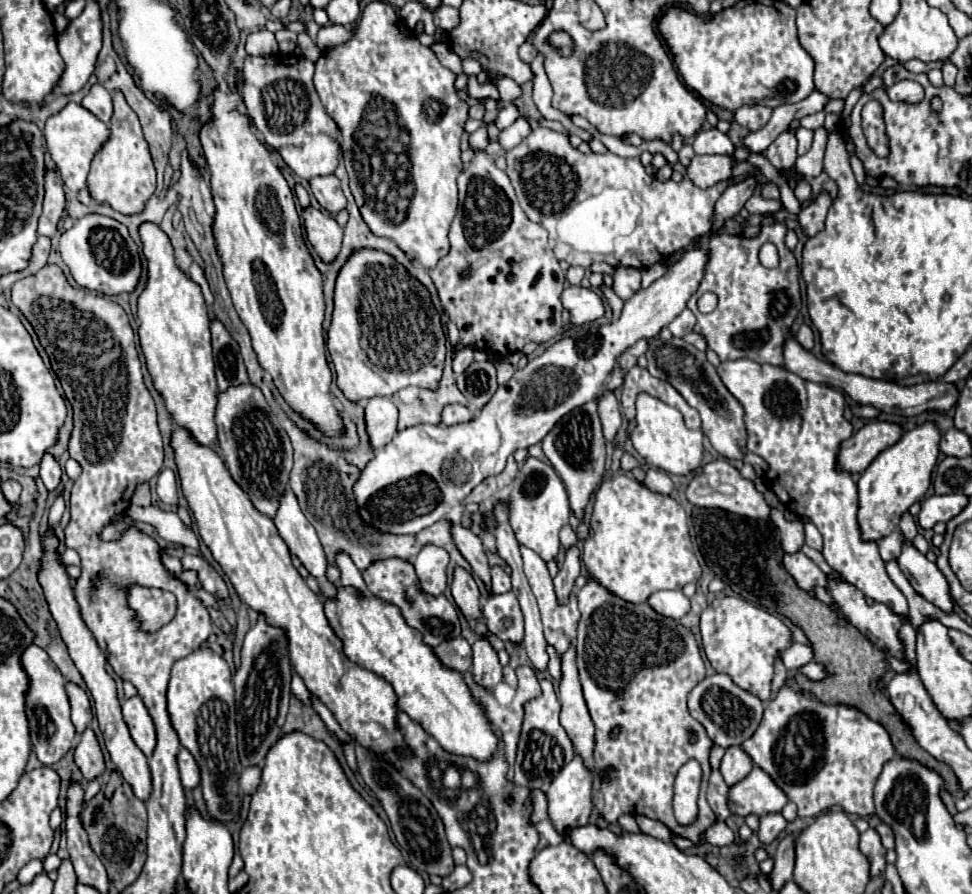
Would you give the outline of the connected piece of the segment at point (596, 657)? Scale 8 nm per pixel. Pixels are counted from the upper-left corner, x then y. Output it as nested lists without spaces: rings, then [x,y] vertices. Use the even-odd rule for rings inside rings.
[[[589,573],[585,575],[587,575],[587,585],[577,591],[581,621],[579,621],[575,649],[577,649],[577,667],[579,667],[579,679],[583,685],[583,695],[585,695],[591,719],[595,723],[595,767],[597,767],[597,773],[607,769],[607,775],[605,779],[599,781],[597,795],[595,795],[597,813],[607,823],[615,823],[625,813],[645,815],[645,817],[665,823],[675,835],[687,837],[697,845],[705,829],[715,823],[715,813],[705,801],[707,779],[711,773],[709,751],[713,747],[713,741],[709,739],[709,735],[705,735],[705,727],[701,727],[701,723],[697,723],[697,719],[693,719],[687,711],[687,695],[705,677],[705,665],[703,665],[695,635],[691,633],[691,629],[687,629],[679,621],[673,621],[669,617],[655,613],[647,603],[635,605],[635,603],[623,601],[621,597],[601,587],[601,583],[593,579],[593,575]],[[615,725],[621,727],[621,733],[617,735],[617,739],[611,739],[609,733]],[[691,731],[697,735],[695,743],[689,743]],[[689,759],[697,759],[703,767],[699,815],[695,823],[679,825],[671,807],[673,779],[679,767],[687,763]]]

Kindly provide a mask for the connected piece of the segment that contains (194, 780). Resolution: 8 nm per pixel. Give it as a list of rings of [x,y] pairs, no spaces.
[[[181,747],[181,751],[177,753],[177,765],[179,765],[179,775],[181,775],[181,783],[185,789],[193,789],[199,785],[199,769],[197,763],[193,759],[193,755],[189,755],[187,749]]]

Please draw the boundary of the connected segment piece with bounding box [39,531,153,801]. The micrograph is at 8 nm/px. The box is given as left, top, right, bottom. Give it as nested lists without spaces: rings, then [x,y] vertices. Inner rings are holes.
[[[51,531],[45,533],[45,539],[43,539],[43,547],[45,547],[45,555],[43,555],[43,569],[39,573],[39,583],[45,591],[45,599],[49,603],[49,611],[53,615],[53,619],[57,621],[59,625],[59,631],[61,631],[61,637],[69,649],[69,655],[71,659],[75,661],[77,669],[81,671],[91,695],[93,695],[93,701],[95,701],[95,709],[97,709],[97,719],[99,719],[99,729],[103,733],[103,739],[105,739],[105,747],[113,759],[113,763],[117,765],[117,769],[121,771],[123,779],[131,785],[133,793],[137,799],[143,799],[147,801],[149,799],[149,791],[153,791],[153,783],[151,783],[151,771],[149,771],[149,765],[147,765],[147,757],[143,755],[143,751],[133,743],[131,735],[129,735],[129,729],[121,717],[121,705],[117,701],[117,691],[115,691],[115,681],[107,675],[105,671],[105,655],[101,653],[97,641],[93,639],[93,633],[87,629],[87,625],[81,621],[81,615],[79,615],[79,605],[73,597],[73,591],[69,587],[69,577],[59,561],[59,557],[55,555],[55,549],[57,549],[57,539],[53,537]]]

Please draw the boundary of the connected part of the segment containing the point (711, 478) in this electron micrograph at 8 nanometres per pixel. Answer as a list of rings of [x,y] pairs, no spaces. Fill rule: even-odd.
[[[717,459],[711,461],[707,465],[701,467],[701,471],[693,477],[693,481],[689,483],[687,491],[685,491],[689,503],[693,503],[695,507],[703,507],[703,509],[723,509],[741,517],[749,517],[749,519],[767,519],[771,509],[765,503],[763,495],[755,489],[755,485],[747,479],[741,477],[741,473],[737,471],[737,467],[731,465],[731,461],[727,459]]]

